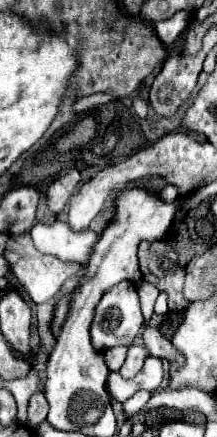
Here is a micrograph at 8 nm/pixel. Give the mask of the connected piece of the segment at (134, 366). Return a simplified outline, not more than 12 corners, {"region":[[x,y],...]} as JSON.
{"region":[[139,344],[129,346],[127,360],[119,374],[135,378],[143,368],[147,350]]}

